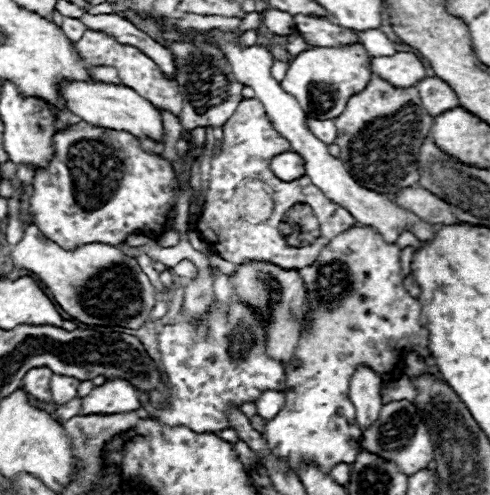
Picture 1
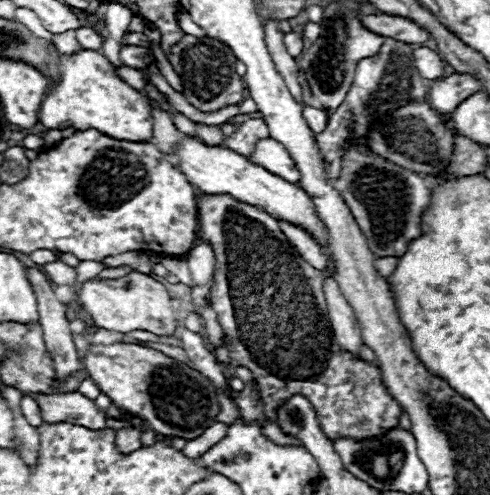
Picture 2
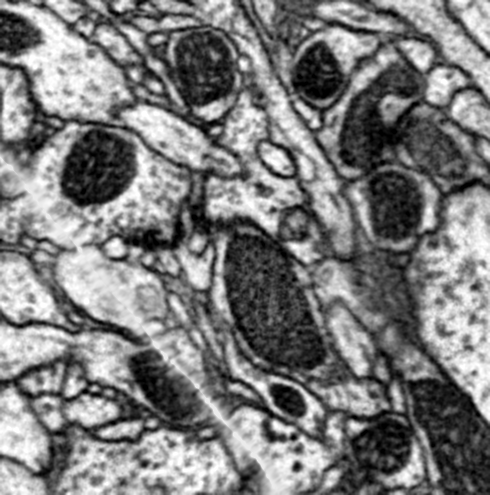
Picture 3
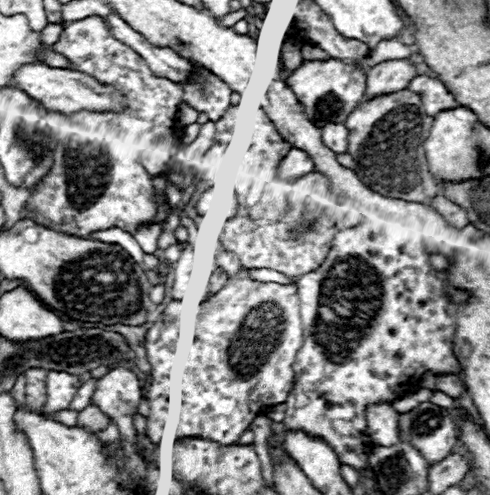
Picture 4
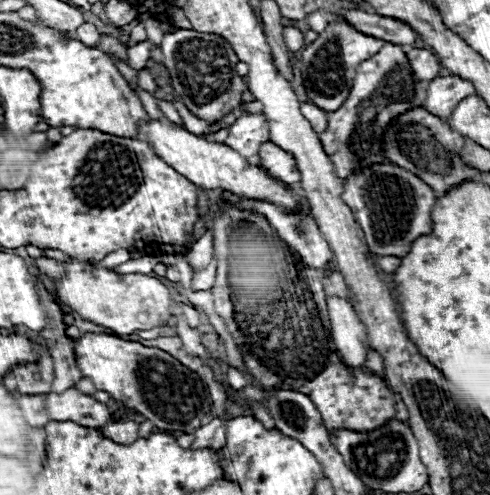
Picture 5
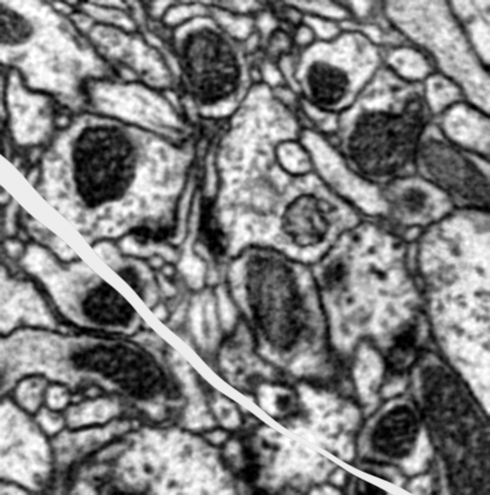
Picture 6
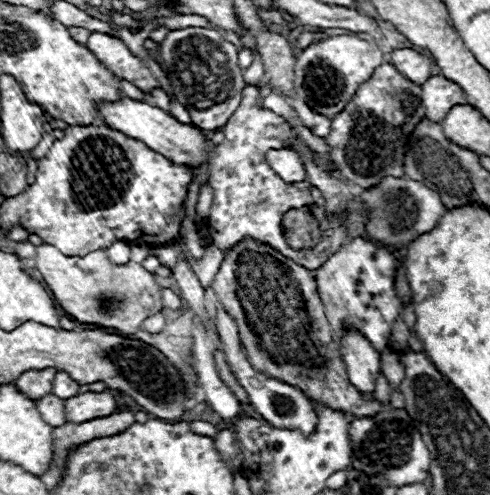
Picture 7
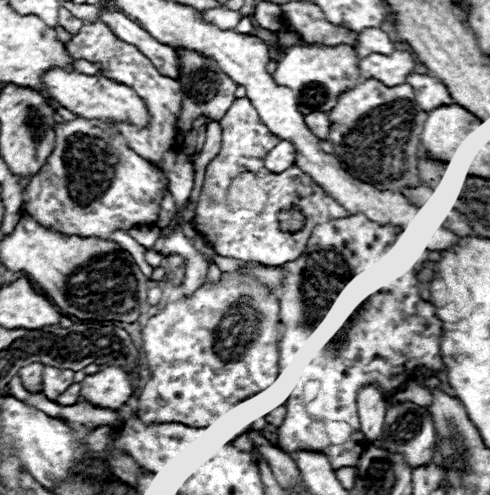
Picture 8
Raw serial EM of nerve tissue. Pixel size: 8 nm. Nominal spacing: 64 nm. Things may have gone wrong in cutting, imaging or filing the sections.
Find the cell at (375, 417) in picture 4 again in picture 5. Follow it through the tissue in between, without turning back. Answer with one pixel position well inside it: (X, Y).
(352, 338)

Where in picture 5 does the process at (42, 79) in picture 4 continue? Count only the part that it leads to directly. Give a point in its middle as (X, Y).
(210, 165)

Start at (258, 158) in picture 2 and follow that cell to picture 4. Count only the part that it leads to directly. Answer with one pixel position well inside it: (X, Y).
(296, 163)

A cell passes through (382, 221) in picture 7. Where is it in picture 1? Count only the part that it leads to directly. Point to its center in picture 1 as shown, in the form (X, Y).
(427, 205)

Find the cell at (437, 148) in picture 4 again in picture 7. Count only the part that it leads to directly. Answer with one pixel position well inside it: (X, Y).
(465, 126)

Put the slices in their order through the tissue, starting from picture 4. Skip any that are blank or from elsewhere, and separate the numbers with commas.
4, 8, 1, 6, 7, 3, 5, 2

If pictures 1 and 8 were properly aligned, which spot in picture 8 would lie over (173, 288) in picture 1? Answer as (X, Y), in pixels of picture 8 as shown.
(167, 283)

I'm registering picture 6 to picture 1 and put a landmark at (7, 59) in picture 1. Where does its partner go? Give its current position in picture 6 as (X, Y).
(14, 50)

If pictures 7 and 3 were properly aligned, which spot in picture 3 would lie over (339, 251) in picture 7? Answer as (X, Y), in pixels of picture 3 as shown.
(334, 248)

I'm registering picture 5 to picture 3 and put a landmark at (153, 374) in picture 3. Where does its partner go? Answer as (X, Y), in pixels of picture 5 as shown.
(142, 369)

